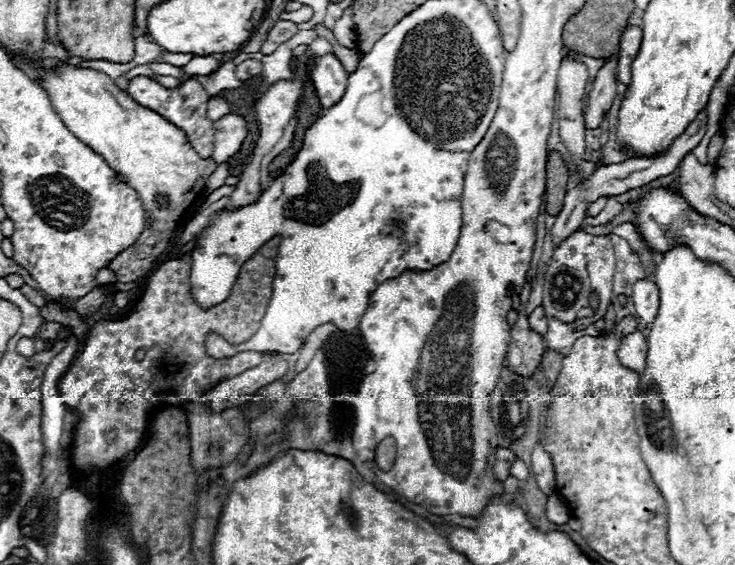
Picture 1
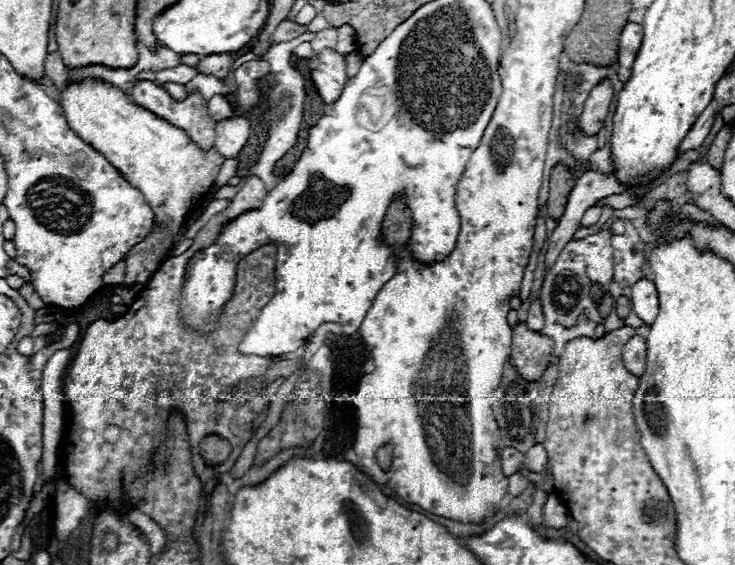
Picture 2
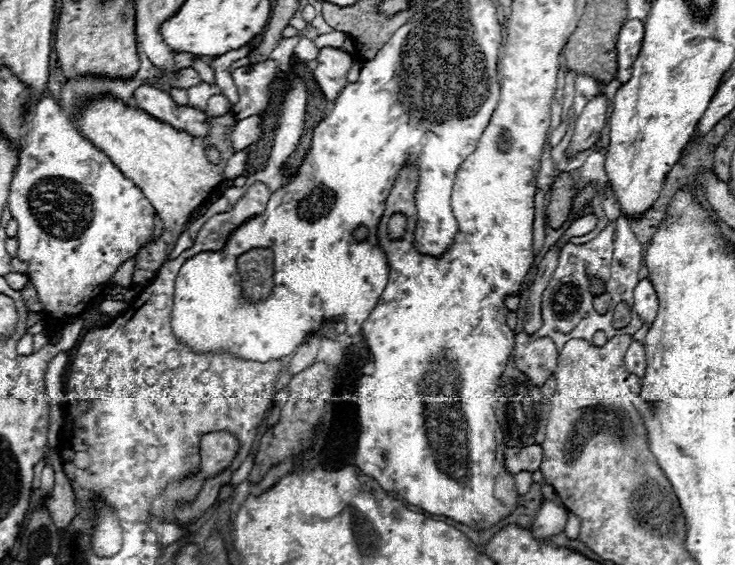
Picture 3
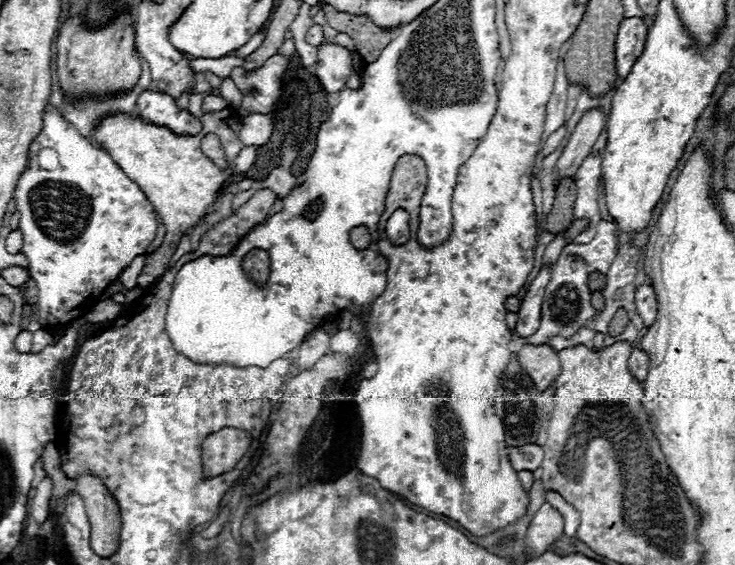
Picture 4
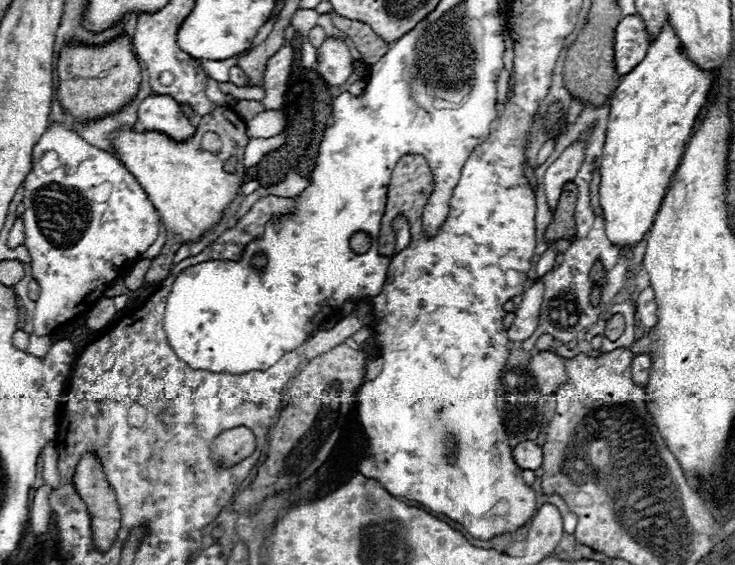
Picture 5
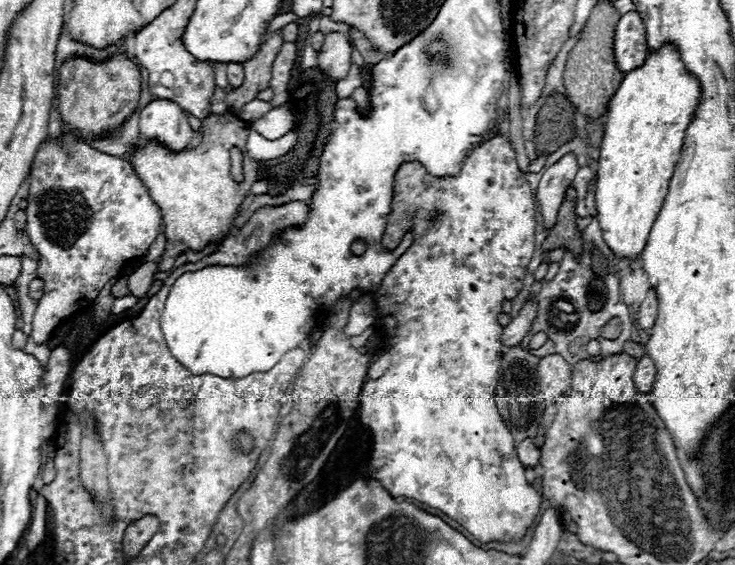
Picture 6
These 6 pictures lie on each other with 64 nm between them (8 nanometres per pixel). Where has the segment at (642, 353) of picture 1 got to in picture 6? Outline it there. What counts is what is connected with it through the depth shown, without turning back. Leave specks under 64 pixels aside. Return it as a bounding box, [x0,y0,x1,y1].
[634,356,656,394]

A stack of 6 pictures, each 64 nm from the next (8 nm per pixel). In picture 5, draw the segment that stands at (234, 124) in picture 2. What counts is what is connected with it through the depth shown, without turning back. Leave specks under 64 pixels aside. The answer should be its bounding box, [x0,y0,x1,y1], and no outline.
[246,110,286,138]

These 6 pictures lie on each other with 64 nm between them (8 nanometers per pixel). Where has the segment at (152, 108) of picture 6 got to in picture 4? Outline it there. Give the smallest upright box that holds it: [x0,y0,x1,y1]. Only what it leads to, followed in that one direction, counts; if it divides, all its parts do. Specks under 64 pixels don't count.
[138,90,202,134]

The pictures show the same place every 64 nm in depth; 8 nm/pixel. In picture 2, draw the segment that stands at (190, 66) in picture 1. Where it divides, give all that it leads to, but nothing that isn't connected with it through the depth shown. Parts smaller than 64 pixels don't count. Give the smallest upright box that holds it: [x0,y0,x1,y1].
[196,54,234,78]

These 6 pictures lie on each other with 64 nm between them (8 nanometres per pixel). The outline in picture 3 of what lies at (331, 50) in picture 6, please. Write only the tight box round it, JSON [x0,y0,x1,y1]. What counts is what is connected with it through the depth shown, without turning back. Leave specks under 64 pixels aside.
[314,48,352,102]

